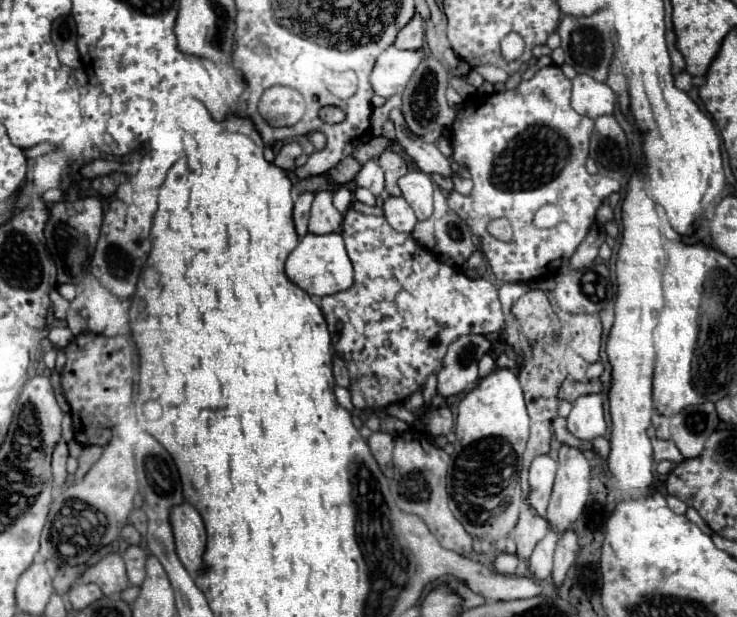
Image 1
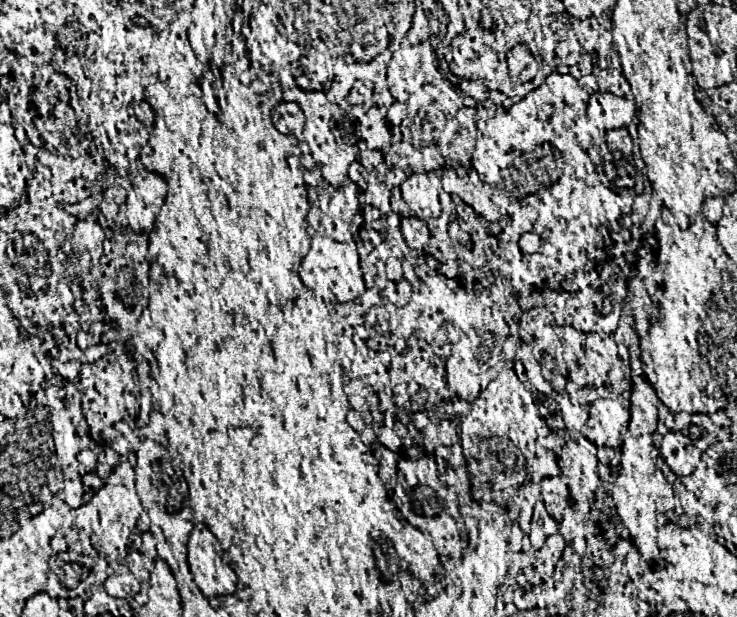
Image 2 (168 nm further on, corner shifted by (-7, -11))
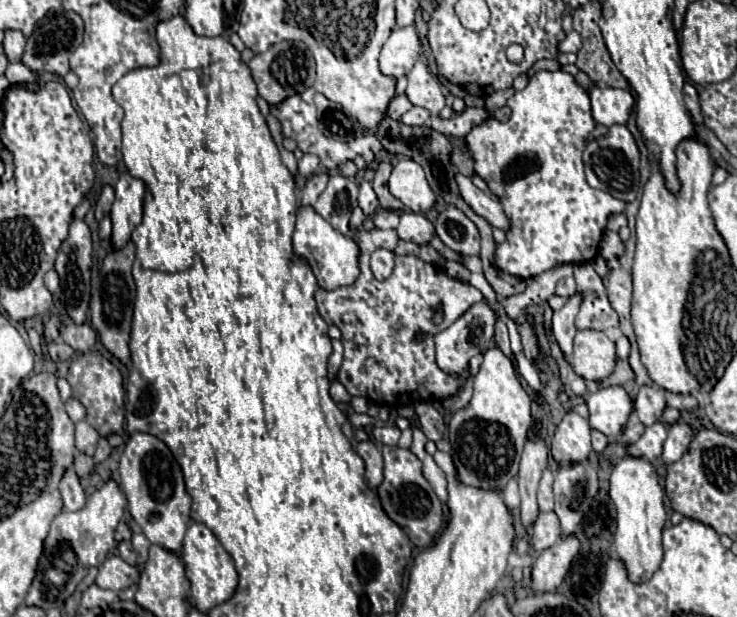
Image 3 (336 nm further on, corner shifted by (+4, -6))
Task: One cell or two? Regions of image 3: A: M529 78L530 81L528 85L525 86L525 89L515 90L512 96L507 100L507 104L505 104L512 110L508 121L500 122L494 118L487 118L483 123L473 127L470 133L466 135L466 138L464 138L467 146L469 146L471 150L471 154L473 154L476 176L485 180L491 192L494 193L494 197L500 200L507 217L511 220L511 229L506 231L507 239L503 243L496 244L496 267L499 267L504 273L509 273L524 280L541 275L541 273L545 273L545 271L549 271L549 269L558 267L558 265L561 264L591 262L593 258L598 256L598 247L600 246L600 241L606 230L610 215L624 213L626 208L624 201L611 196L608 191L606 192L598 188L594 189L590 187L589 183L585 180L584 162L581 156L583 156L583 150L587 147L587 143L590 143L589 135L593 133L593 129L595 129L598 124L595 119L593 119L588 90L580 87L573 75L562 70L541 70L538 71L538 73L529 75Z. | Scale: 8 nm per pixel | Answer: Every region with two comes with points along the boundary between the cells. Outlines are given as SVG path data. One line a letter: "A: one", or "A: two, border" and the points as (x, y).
A: one

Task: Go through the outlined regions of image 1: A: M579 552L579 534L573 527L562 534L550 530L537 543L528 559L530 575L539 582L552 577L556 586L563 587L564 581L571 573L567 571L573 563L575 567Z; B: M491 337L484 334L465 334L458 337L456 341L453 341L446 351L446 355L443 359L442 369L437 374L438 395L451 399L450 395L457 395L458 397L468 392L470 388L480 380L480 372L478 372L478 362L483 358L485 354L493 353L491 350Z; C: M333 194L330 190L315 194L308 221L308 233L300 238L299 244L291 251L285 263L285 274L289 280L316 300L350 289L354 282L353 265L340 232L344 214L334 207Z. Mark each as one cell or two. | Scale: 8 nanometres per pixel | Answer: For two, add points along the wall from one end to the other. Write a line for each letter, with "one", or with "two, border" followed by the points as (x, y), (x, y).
A: two, border (560, 534), (553, 553), (551, 576)
B: one
C: two, border (308, 232), (321, 234), (339, 232)

